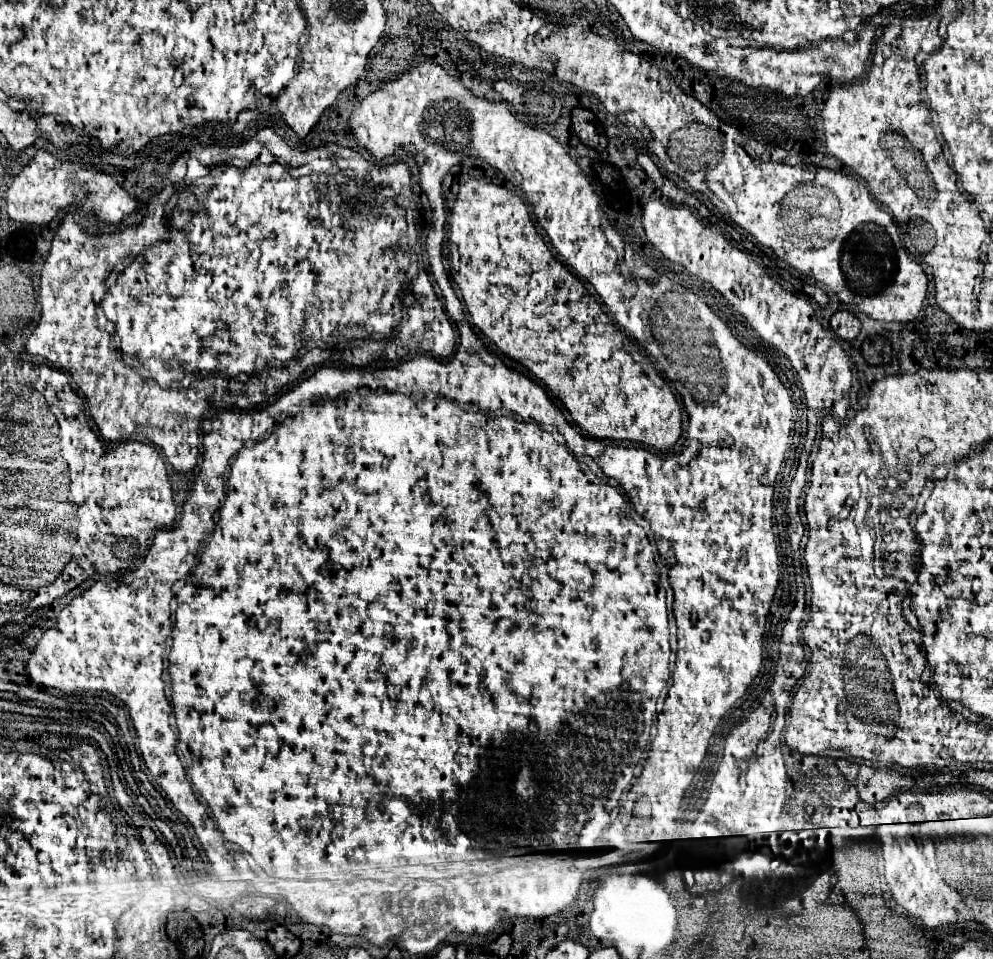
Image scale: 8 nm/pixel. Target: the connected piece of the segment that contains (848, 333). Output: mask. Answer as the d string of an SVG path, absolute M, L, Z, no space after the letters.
M839 310L831 316L831 328L843 340L853 340L861 330L861 322L857 320L855 314L851 314L847 310Z

